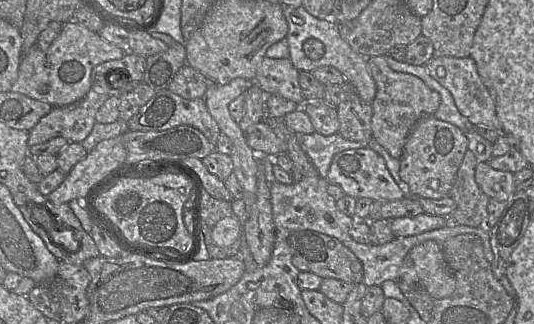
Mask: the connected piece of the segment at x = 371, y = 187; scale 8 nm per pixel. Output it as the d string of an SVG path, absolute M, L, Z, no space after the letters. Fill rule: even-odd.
M369 147L349 149L337 153L331 162L327 173L329 183L339 185L345 195L359 198L395 201L405 197L405 193L391 176L385 160Z

